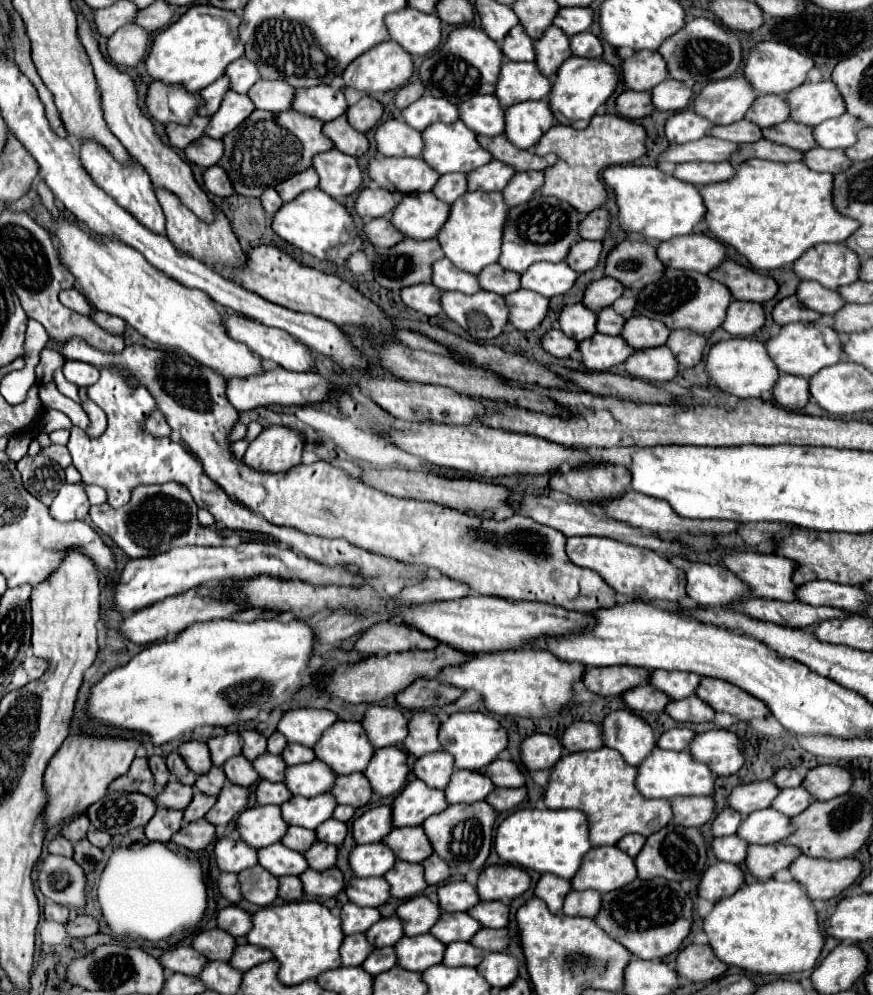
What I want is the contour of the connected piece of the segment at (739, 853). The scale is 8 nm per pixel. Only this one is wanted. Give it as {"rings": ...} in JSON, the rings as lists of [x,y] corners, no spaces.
{"rings":[[[738,835],[732,837],[718,837],[712,843],[712,851],[718,857],[718,861],[728,861],[734,865],[744,863],[744,855],[748,855],[748,843],[740,839]]]}

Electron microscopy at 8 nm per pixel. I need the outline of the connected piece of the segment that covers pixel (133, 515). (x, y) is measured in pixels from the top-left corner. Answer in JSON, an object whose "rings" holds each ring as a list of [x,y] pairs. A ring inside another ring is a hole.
{"rings":[[[178,483],[164,485],[140,485],[132,489],[130,505],[112,509],[110,505],[90,507],[90,521],[128,555],[128,557],[148,557],[156,553],[170,551],[174,547],[186,545],[224,545],[224,535],[220,529],[200,525],[196,517],[198,505],[192,495]]]}

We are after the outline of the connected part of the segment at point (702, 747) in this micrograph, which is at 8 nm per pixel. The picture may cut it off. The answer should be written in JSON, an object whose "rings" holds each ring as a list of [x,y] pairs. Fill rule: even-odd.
{"rings":[[[724,729],[698,733],[690,745],[690,753],[694,759],[706,763],[712,771],[716,771],[716,775],[722,777],[738,773],[746,763],[742,741],[738,735]]]}

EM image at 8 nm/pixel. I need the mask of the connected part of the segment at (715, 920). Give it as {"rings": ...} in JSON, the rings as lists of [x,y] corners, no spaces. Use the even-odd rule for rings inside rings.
{"rings":[[[793,877],[788,883],[768,879],[742,885],[732,897],[720,899],[704,917],[704,931],[720,961],[750,973],[786,975],[812,969],[824,947],[818,911]]]}

